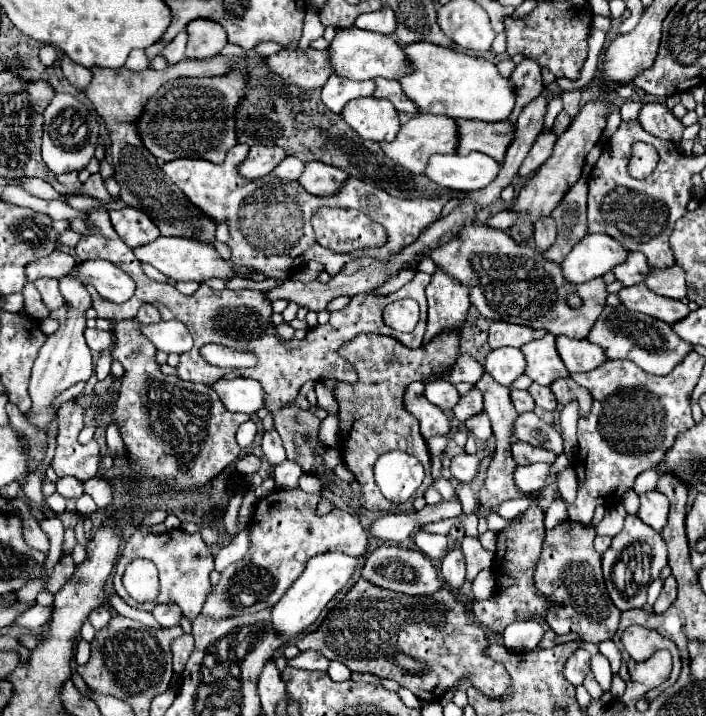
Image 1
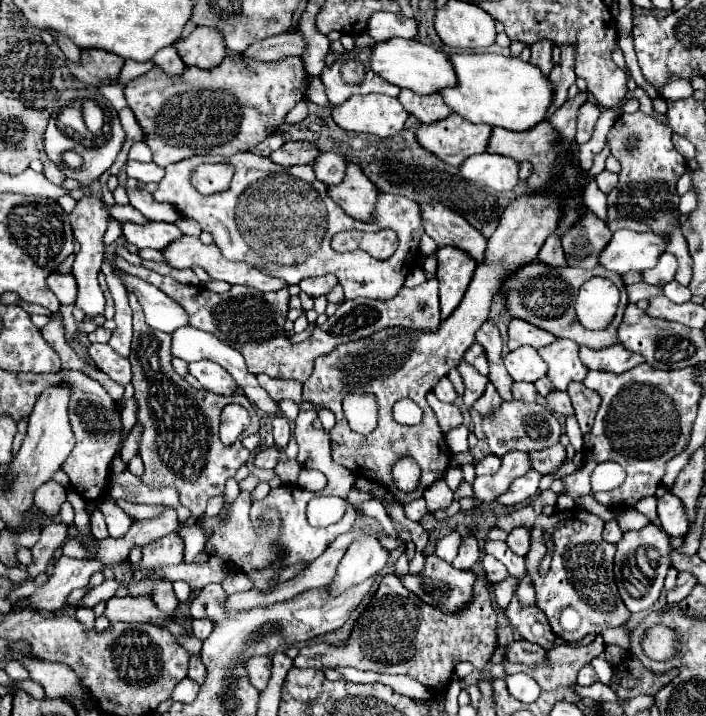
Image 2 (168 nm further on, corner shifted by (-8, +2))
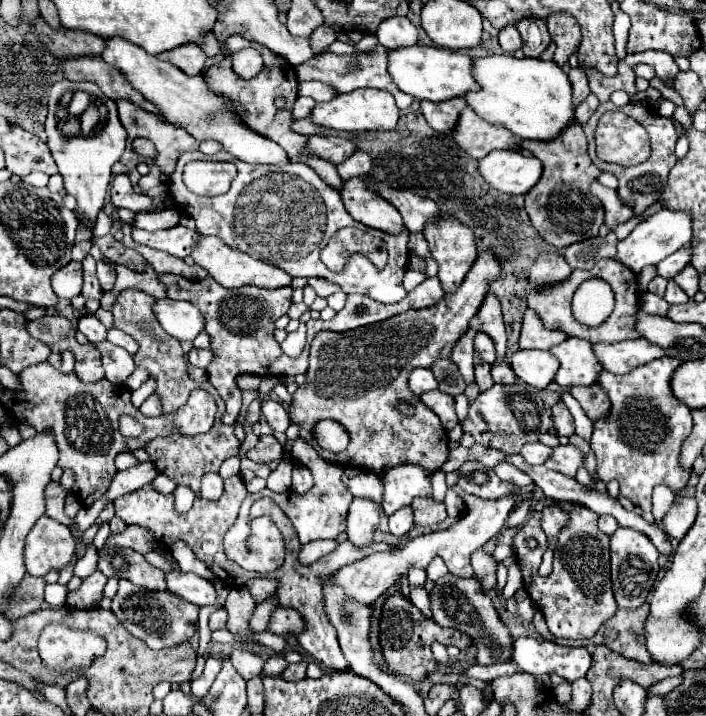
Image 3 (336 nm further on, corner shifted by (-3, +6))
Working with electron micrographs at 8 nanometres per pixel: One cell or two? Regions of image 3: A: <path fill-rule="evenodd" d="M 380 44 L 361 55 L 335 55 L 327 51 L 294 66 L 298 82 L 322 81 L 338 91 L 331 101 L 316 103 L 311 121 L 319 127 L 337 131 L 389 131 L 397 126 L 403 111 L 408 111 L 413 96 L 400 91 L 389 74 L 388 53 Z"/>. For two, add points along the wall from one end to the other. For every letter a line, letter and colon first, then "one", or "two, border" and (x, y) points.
A: two, border (338, 93), (361, 87), (383, 88), (393, 97), (396, 106), (402, 111)

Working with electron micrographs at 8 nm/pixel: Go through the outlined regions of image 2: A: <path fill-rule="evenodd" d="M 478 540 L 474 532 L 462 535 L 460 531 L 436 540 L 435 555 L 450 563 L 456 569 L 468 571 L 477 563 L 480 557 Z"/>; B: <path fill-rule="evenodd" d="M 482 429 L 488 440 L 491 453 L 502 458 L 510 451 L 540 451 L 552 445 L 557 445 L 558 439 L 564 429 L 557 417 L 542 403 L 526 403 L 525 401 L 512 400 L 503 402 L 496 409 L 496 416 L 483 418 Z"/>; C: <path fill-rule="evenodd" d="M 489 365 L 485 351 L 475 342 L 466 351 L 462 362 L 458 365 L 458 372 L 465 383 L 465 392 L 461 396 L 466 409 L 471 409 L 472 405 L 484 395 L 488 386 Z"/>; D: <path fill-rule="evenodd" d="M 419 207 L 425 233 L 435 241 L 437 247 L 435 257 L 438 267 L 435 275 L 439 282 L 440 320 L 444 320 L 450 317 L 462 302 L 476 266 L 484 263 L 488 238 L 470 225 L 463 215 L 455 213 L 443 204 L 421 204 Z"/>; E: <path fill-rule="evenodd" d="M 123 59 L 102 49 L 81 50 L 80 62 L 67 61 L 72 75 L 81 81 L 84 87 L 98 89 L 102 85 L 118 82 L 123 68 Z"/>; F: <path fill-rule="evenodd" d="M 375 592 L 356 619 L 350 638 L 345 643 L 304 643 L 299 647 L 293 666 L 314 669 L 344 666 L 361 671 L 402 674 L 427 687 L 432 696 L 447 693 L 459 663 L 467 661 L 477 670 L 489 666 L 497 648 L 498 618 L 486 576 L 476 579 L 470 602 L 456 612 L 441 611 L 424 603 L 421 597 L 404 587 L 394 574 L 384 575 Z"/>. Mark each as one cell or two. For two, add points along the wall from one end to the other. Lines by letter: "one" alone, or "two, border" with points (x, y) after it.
A: two, border (463, 535), (460, 539), (458, 550), (451, 560), (451, 564)
B: one
C: two, border (462, 360), (465, 360), (473, 368), (486, 376)
D: two, border (437, 249), (441, 246), (455, 246), (463, 250), (477, 264)
E: one
F: one

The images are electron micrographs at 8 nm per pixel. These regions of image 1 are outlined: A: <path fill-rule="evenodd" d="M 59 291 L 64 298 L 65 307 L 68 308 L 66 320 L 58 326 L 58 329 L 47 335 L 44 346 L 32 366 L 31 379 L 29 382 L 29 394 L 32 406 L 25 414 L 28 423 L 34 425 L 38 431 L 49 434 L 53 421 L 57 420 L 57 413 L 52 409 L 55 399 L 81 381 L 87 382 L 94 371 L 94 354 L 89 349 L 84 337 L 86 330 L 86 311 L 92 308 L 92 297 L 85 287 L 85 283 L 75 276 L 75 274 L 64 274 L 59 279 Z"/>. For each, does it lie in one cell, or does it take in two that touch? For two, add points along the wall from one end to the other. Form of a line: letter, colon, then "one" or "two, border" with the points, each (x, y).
A: one

